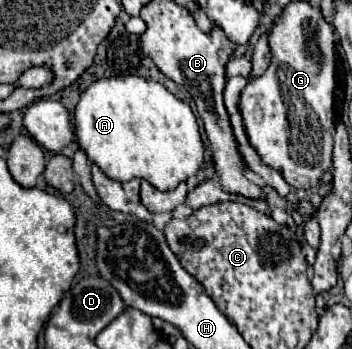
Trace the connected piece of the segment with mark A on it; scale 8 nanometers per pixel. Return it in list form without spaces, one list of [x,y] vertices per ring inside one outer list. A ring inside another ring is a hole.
[[[135,75],[129,77],[111,77],[95,81],[79,99],[75,107],[75,129],[77,143],[95,161],[101,171],[115,181],[129,181],[133,177],[149,181],[159,191],[171,191],[179,183],[197,175],[203,167],[205,147],[201,141],[201,131],[197,125],[197,117],[191,107],[179,101],[173,93],[169,93],[161,83],[141,79]]]

